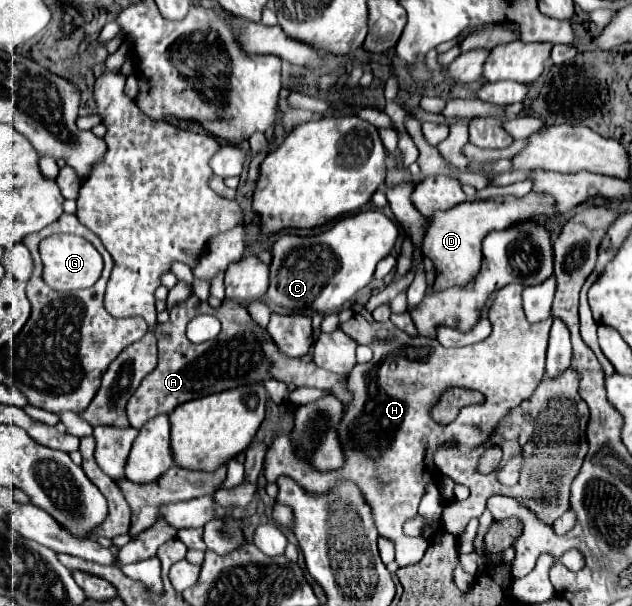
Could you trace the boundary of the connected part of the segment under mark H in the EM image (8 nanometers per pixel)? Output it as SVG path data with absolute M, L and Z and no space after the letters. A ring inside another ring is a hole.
M519 283L497 289L493 305L487 311L493 325L491 335L481 343L459 349L447 349L437 339L423 335L411 337L391 321L369 323L361 313L355 313L347 323L343 323L343 331L357 343L371 347L375 357L371 363L357 365L349 375L353 403L347 407L339 427L347 465L329 473L313 471L303 463L303 459L295 457L287 437L277 437L265 457L265 479L269 483L277 483L283 475L291 477L313 497L327 495L341 479L353 481L373 511L379 535L397 545L401 541L403 523L417 513L425 485L437 485L441 477L433 463L439 443L455 439L463 453L481 445L495 431L499 419L535 391L545 373L551 319L531 325L521 307L521 291L523 285ZM389 363L397 363L397 369L385 369ZM449 387L481 391L487 401L481 407L461 409L455 423L443 427L429 417L429 411L439 401L439 395Z

